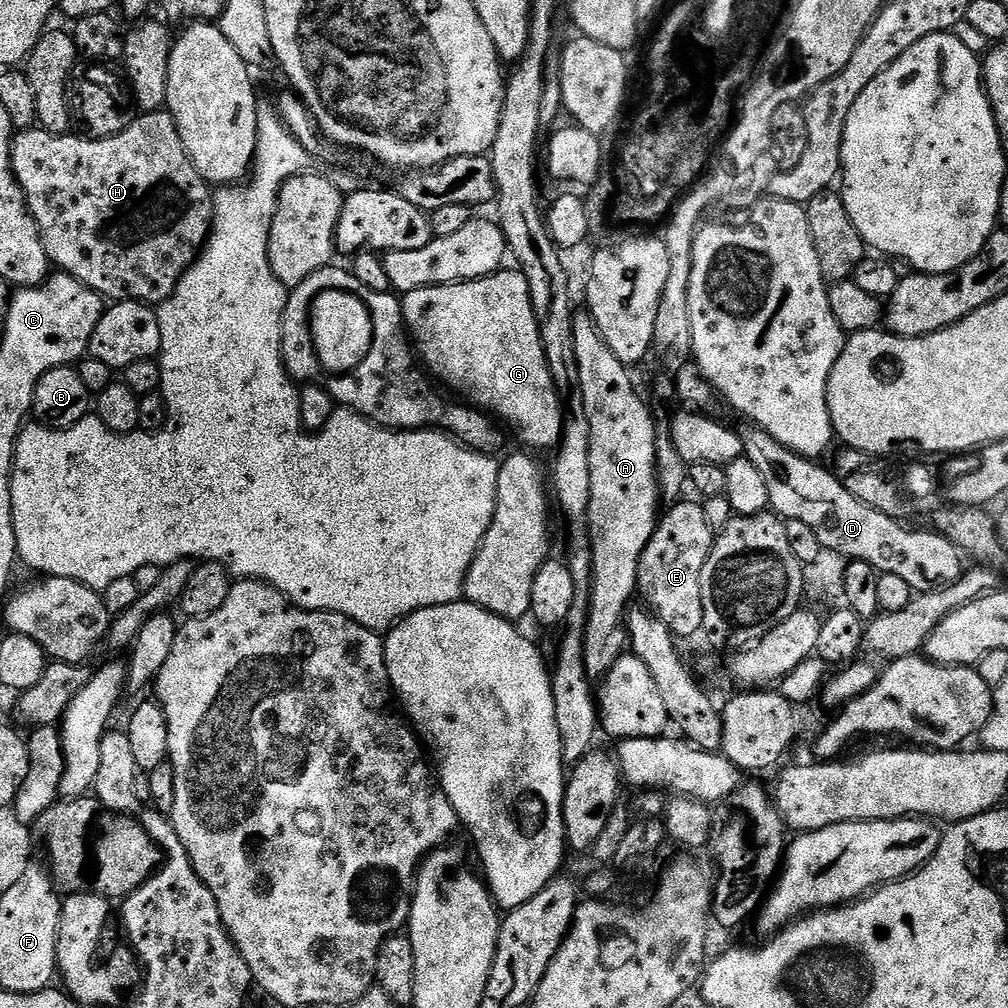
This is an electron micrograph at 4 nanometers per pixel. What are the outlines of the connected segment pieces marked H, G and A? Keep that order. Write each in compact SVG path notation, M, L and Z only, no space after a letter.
M167 110L137 115L129 128L105 140L72 135L55 136L33 126L12 137L12 173L24 191L24 203L40 232L49 261L55 267L57 264L63 275L73 276L109 301L163 304L208 243L213 189L187 156L174 118Z
M501 270L491 276L483 276L481 280L439 284L403 293L404 326L423 367L437 381L440 379L446 387L453 388L461 396L457 396L461 401L491 414L501 425L509 424L516 431L517 438L525 444L521 444L525 449L552 450L559 445L562 434L564 419L560 413L560 399L556 397L556 387L544 357L544 346L539 341L540 327L530 302L528 283L519 270L511 271Z
M580 310L573 315L572 329L574 330L574 354L578 362L578 379L582 382L582 402L586 406L586 419L590 422L590 510L588 511L588 532L592 536L592 553L594 554L594 566L592 567L592 598L588 603L588 622L584 632L584 657L586 658L586 674L593 682L603 681L604 675L618 662L618 658L629 651L628 643L628 614L637 599L639 586L639 560L643 551L646 550L647 543L654 535L658 523L658 513L661 511L660 500L662 493L660 484L656 481L656 430L657 423L652 422L652 414L644 405L642 397L636 393L636 388L632 385L632 376L629 365L623 364L618 358L614 358L614 350L606 346L606 342L600 337L600 331L593 323L592 317L587 311Z

